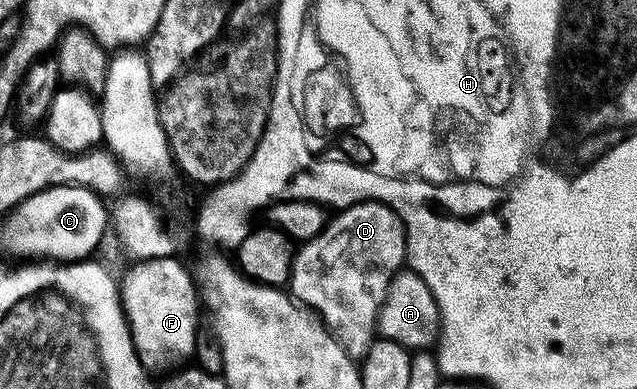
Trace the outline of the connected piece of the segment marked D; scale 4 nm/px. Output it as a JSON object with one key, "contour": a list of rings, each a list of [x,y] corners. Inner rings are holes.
{"contour":[[[359,201],[356,205],[349,205],[347,209],[335,215],[337,217],[333,216],[318,236],[311,237],[295,250],[294,261],[297,266],[344,265],[344,269],[293,268],[290,293],[301,306],[307,307],[313,314],[318,315],[324,328],[348,352],[349,357],[363,359],[377,336],[376,320],[386,299],[386,291],[405,264],[408,240],[404,234],[404,220],[397,215],[391,205],[383,205],[380,201]]]}

